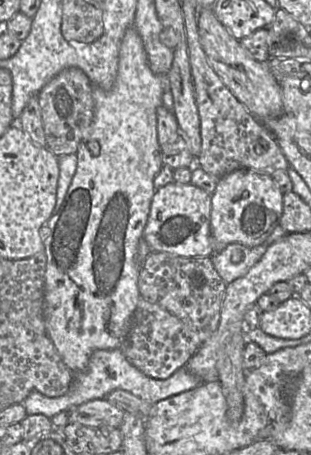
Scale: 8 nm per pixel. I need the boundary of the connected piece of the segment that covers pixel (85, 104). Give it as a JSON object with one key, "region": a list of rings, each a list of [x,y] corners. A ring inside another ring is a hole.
{"region":[[[71,67],[57,74],[38,93],[45,133],[45,146],[57,157],[75,154],[90,129],[94,117],[92,86],[84,71]]]}

